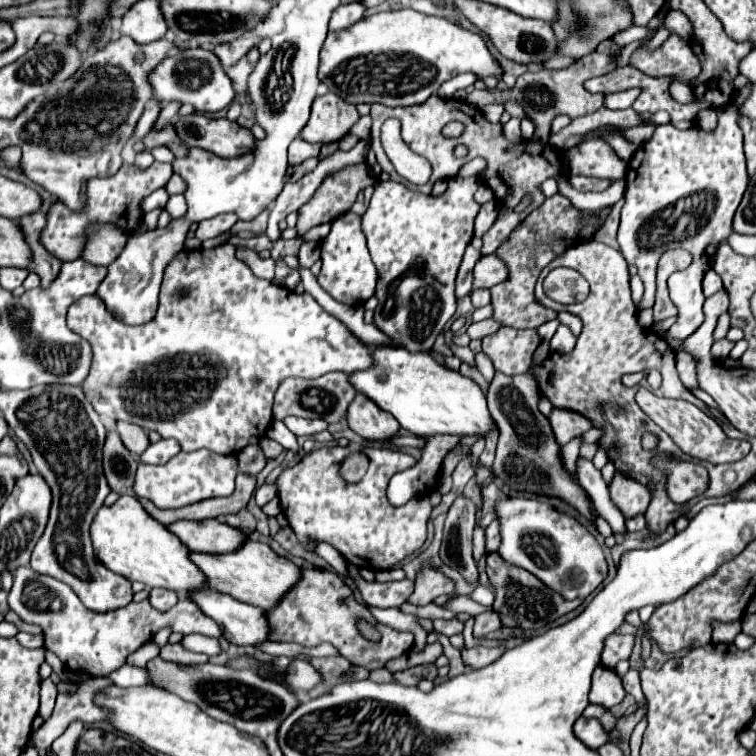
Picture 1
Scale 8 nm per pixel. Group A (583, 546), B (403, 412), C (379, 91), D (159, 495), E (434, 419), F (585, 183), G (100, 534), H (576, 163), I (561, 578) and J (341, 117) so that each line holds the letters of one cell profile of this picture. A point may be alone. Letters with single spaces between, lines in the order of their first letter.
A I
B E
C
D
F
G
H
J

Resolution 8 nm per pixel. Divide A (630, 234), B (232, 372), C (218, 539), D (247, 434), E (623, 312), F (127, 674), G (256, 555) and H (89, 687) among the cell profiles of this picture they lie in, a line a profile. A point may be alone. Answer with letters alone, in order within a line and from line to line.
A
B D
C
E
F
G
H

